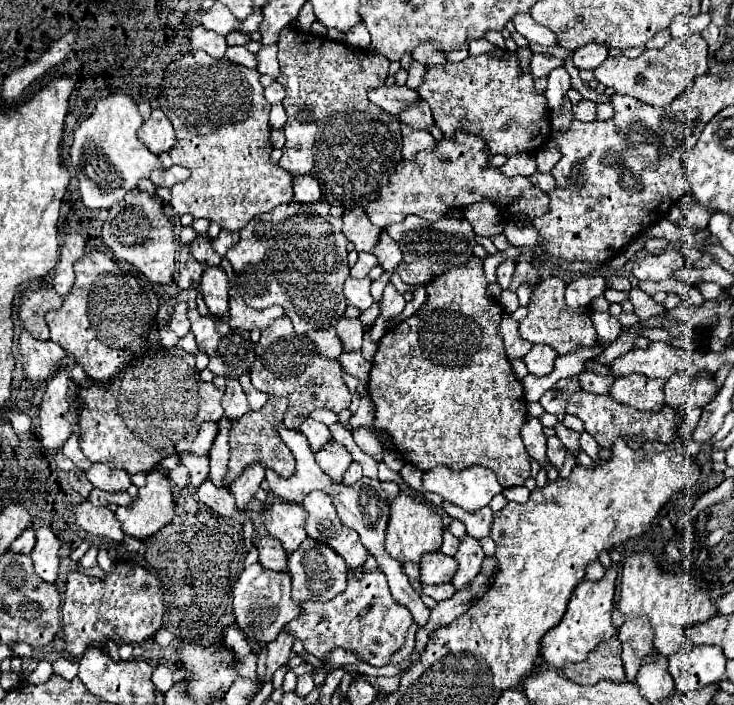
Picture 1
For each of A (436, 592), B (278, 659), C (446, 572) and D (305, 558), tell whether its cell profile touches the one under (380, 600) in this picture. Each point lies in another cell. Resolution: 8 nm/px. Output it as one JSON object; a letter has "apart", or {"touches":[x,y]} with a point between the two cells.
{"A":"apart","B":{"touches":[291,632]},"C":"apart","D":{"touches":[335,595]}}

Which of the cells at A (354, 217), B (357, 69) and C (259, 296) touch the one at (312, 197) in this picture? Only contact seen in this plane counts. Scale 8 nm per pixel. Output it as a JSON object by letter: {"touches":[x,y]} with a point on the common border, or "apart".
{"A":"apart","B":{"touches":[314,179]},"C":{"touches":[306,203]}}

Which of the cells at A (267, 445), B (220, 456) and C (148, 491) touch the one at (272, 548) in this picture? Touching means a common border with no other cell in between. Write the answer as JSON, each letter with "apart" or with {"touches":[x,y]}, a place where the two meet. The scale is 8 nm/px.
{"A":"apart","B":"apart","C":"apart"}

